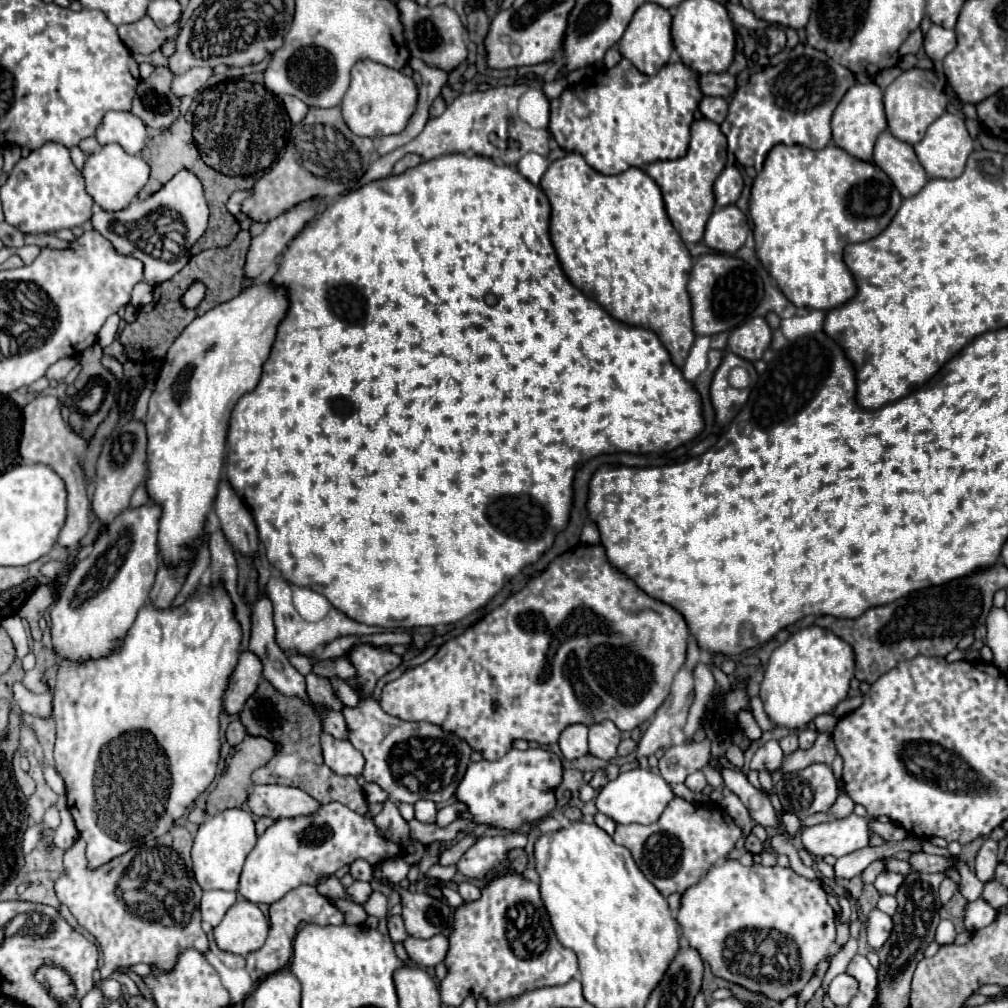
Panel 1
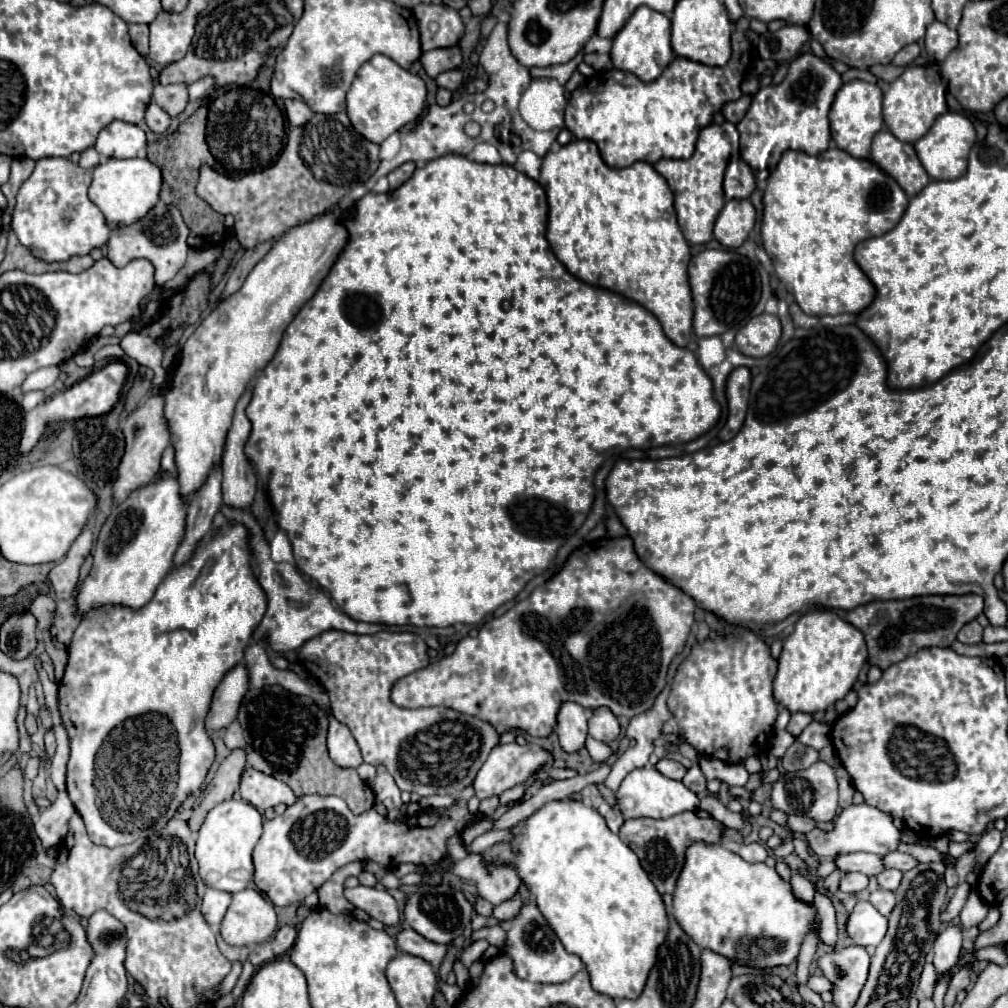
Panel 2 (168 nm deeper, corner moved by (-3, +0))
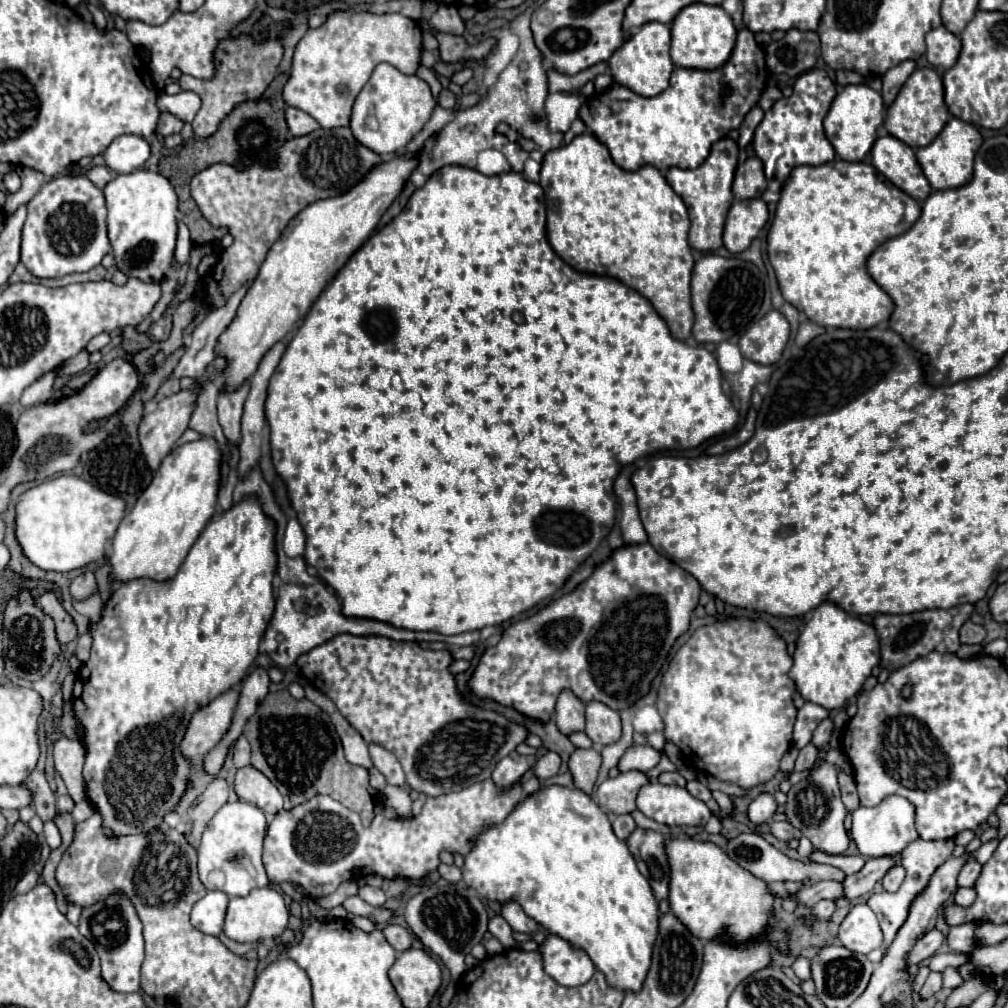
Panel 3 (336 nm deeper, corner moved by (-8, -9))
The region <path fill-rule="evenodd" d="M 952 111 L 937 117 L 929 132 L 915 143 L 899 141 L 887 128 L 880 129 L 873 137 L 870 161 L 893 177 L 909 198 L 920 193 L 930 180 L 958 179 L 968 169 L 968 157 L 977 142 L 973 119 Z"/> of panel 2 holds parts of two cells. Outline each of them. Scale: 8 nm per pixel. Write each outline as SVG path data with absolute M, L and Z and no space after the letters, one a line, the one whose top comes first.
M950 110L937 117L931 129L925 136L912 143L916 149L917 157L923 164L930 180L952 180L965 175L968 169L968 157L971 148L977 142L977 135L973 119L967 119L961 113L952 113Z
M887 128L874 135L870 161L893 177L909 198L920 193L930 182L912 143L899 141Z

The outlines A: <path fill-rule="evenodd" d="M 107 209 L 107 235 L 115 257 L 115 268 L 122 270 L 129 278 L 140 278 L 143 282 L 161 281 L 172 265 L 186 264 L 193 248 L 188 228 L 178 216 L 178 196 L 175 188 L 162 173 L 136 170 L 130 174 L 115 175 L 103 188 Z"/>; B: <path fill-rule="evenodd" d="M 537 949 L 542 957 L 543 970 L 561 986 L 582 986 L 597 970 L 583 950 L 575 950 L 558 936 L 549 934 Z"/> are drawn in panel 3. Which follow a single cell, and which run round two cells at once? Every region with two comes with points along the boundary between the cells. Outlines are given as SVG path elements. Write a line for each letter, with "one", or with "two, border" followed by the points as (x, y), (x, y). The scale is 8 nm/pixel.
A: two, border (178, 218), (172, 254), (173, 264)
B: one

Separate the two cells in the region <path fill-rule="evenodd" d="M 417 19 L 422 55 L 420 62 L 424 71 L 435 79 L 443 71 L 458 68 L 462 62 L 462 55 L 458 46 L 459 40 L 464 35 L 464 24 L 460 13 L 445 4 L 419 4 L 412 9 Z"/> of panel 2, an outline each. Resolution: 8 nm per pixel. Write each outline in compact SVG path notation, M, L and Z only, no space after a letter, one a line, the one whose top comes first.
M419 4L412 9L417 19L422 52L458 46L464 35L460 13L445 4Z
M459 46L437 48L422 52L420 62L425 69L424 71L432 79L435 79L443 71L458 68L462 62L462 55Z

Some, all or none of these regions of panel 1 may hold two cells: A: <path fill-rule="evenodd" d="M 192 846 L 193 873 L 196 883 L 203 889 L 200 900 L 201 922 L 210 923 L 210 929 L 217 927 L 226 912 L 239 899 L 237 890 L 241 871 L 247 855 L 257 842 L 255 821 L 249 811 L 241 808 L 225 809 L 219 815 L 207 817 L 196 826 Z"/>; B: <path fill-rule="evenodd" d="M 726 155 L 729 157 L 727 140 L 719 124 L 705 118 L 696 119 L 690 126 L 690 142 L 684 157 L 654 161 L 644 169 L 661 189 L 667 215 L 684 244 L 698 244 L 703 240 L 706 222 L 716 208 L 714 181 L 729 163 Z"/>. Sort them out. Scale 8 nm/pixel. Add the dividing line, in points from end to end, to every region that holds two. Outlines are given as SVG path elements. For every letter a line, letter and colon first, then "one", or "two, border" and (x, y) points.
A: two, border (203, 891), (206, 889), (217, 889), (236, 892)
B: one

